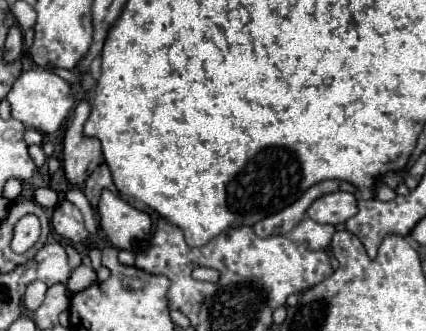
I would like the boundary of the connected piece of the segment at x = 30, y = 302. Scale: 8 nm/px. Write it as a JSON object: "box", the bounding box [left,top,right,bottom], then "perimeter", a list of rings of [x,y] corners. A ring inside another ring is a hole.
{"box":[23,281,47,311],"perimeter":[[[33,281],[33,283],[27,287],[25,295],[23,295],[23,305],[25,305],[25,309],[35,311],[35,309],[43,303],[45,291],[47,291],[47,285],[45,285],[43,281]]]}

